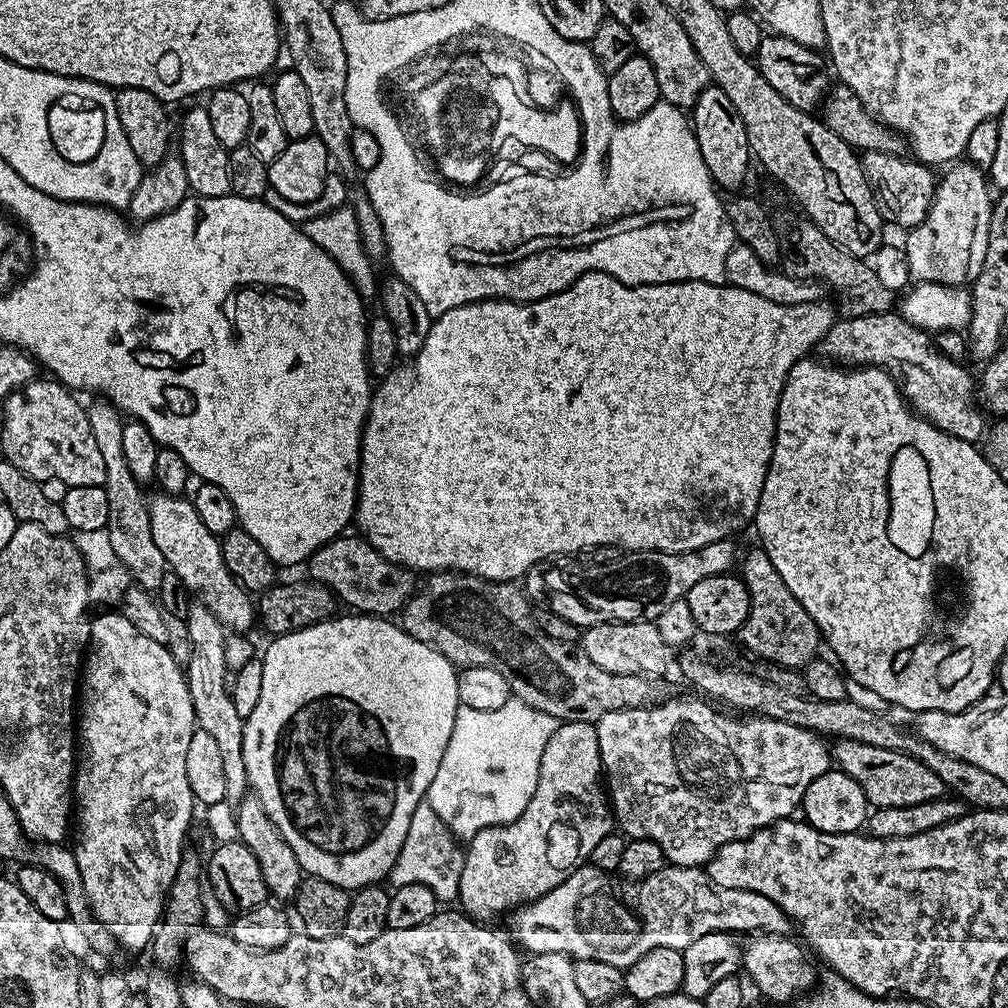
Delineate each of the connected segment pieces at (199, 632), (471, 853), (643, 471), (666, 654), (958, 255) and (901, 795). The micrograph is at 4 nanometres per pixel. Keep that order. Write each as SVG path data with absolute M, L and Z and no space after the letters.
M193 603L186 617L190 638L190 658L186 665L186 679L190 690L190 702L194 706L199 731L211 734L218 751L222 754L222 767L226 773L226 797L238 802L249 791L246 762L242 758L242 734L245 717L238 714L230 694L224 691L224 674L228 671L226 662L226 629L205 604Z
M569 720L557 723L554 734L550 734L550 742L546 742L546 750L542 750L542 766L538 770L538 782L534 790L534 798L530 798L526 810L522 810L522 814L518 814L518 818L514 822L502 826L490 826L486 830L478 830L478 834L474 834L471 840L467 841L458 904L464 907L461 909L467 915L480 922L491 921L491 916L500 916L503 912L509 911L508 913L511 913L513 910L519 910L525 904L530 904L532 901L550 894L550 890L554 890L554 886L566 882L566 878L570 878L570 874L591 857L594 846L598 846L598 842L602 842L602 838L606 838L613 830L614 813L610 807L610 797L606 791L605 781L602 779L598 734L596 733L595 723L586 720Z
M584 272L584 273L582 273L582 275L581 275L581 276L580 276L580 277L579 277L579 278L577 278L577 280L576 280L576 281L574 281L574 282L573 282L573 284L571 284L571 285L570 285L570 286L569 286L569 287L568 287L568 288L567 288L567 289L566 289L566 290L562 290L562 291L561 291L561 292L559 292L559 293L558 293L558 294L554 294L554 295L553 295L553 296L547 296L547 297L546 297L546 298L542 298L542 299L541 299L541 300L529 300L529 301L527 301L527 302L517 302L517 301L515 301L515 300L479 300L479 301L478 301L478 302L474 302L474 303L473 303L473 304L467 304L467 305L466 305L466 306L458 306L458 307L457 307L457 308L455 308L455 309L454 309L454 310L446 310L446 314L442 314L442 315L441 315L441 316L437 316L437 317L435 317L435 319L433 319L433 322L432 322L432 325L431 325L431 326L430 326L430 334L426 334L426 342L422 342L422 350L421 350L421 351L420 351L420 353L419 353L419 354L418 354L418 355L417 355L417 356L416 356L416 357L415 357L415 358L414 358L414 364L416 364L416 372L415 372L415 370L414 370L414 369L412 369L412 368L403 368L403 366L397 366L397 367L395 367L395 368L393 368L393 369L392 369L392 371L391 371L391 372L389 372L389 373L388 373L388 375L387 375L387 376L385 376L385 377L383 377L383 379L381 379L381 380L380 380L380 381L379 381L379 384L378 384L378 387L377 387L377 388L376 388L376 389L375 389L375 391L373 391L373 394L372 394L372 404L371 404L371 405L370 405L370 407L368 407L368 421L366 421L366 422L365 422L365 423L364 423L364 433L363 433L363 434L362 434L362 438L361 438L361 439L360 439L360 492L359 492L359 493L358 493L358 494L357 494L357 496L356 496L356 514L355 514L355 517L354 517L354 524L355 524L355 527L357 527L357 526L358 526L358 527L360 527L360 529L358 529L358 532L359 532L359 535L360 535L360 536L361 536L361 537L363 537L363 539L365 539L365 540L367 540L367 542L368 542L368 544L369 544L369 545L370 545L370 546L374 546L374 550L378 550L378 554L382 554L382 558L386 558L386 559L387 559L387 560L389 560L389 561L390 561L390 562L394 562L394 563L395 563L395 564L399 564L399 565L401 565L401 566L403 566L403 567L405 567L405 568L407 568L407 569L409 569L409 570L415 570L415 571L416 571L416 572L417 572L417 573L420 573L420 572L424 572L424 573L423 573L423 574L435 574L435 573L437 573L437 572L455 572L455 573L457 573L457 574L467 574L467 575L469 575L469 576L480 576L480 577L482 577L482 579L483 579L483 580L507 580L507 581L509 581L509 582L516 582L516 581L519 581L519 579L518 579L518 578L519 578L519 576L520 576L520 579L521 579L521 578L524 578L524 577L527 577L527 574L528 574L528 572L529 572L529 571L530 571L530 569L531 569L531 568L532 568L532 567L533 567L533 566L534 566L534 565L535 565L535 564L542 564L542 563L545 563L545 562L547 562L547 561L549 561L549 560L551 560L551 559L553 559L553 558L555 558L555 557L558 557L558 556L572 556L572 555L573 555L573 554L578 554L578 553L579 553L579 552L581 552L581 550L582 550L582 549L583 549L583 548L589 548L589 547L590 547L590 546L614 546L614 547L615 547L615 548L618 548L618 549L621 549L621 550L627 550L627 551L628 551L628 552L629 552L629 553L632 553L632 554L635 554L635 553L638 553L638 552L693 552L693 551L694 551L694 550L698 550L698 549L699 549L699 548L701 548L701 547L702 547L702 546L710 546L710 542L718 542L718 541L719 541L719 540L726 540L726 539L729 539L729 538L732 538L732 537L735 537L735 535L734 535L734 534L735 534L735 532L740 532L740 531L742 531L742 530L743 530L743 528L744 528L744 527L746 527L746 526L747 526L747 524L748 524L748 527L749 527L749 525L751 525L751 524L752 524L752 523L753 523L753 521L755 521L755 518L756 518L756 511L757 511L757 510L758 510L758 502L759 502L759 501L760 501L760 495L761 495L761 494L762 494L762 486L763 486L763 485L764 485L764 479L765 479L765 478L766 478L766 474L767 474L767 473L768 473L768 463L769 463L769 462L770 462L770 458L771 458L771 457L772 457L772 443L774 443L774 441L776 441L776 411L777 411L777 410L778 410L778 402L779 402L779 401L780 401L780 395L781 395L781 394L782 394L782 390L783 390L783 389L784 389L784 383L785 383L785 382L786 382L786 378L787 378L787 377L788 377L788 375L789 375L789 374L790 374L790 370L791 370L791 369L792 369L792 367L793 367L793 366L795 366L795 364L796 364L796 363L798 363L798 362L799 362L799 360L803 360L803 359L805 359L805 357L807 357L807 356L808 356L808 355L809 355L809 353L811 353L811 352L808 352L808 351L810 351L810 350L811 350L811 348L812 348L812 351L813 351L813 349L815 349L815 348L816 348L816 347L817 347L817 345L819 345L819 343L820 343L820 339L822 339L822 338L823 338L823 336L824 336L824 335L826 335L826 333L827 333L827 332L828 332L828 331L829 331L829 330L830 330L830 326L834 326L834 325L835 325L835 324L836 324L836 321L837 321L837 319L838 319L838 312L837 312L837 309L836 309L836 308L835 308L835 307L833 307L833 305L832 305L832 304L831 304L831 303L828 303L828 304L829 304L829 305L828 305L828 304L824 304L824 303L825 303L825 302L806 302L806 303L805 303L805 304L799 304L799 305L798 305L798 306L782 306L782 305L781 305L781 304L779 304L779 303L778 303L778 302L770 302L770 298L762 298L762 297L761 297L761 296L759 296L759 295L758 295L758 294L750 294L750 290L742 290L742 289L741 289L741 288L733 288L733 287L732 287L732 285L731 285L731 284L729 284L729 283L727 283L727 282L725 282L725 283L723 283L723 284L711 284L711 283L710 283L710 282L704 282L704 281L703 281L703 280L687 280L687 281L686 281L686 282L674 282L674 283L673 283L673 284L634 284L634 285L631 285L631 286L629 286L629 285L627 285L627 284L623 284L623 283L622 283L622 282L618 282L618 278L614 278L614 277L613 277L613 276L612 276L612 275L611 275L611 274L609 274L609 273L608 273L608 272Z
M631 620L630 622L616 621L615 624L599 624L593 628L583 629L578 641L579 647L584 655L589 656L602 670L610 670L610 674L634 674L635 676L646 676L657 678L664 676L668 672L668 667L673 667L674 650L662 639L662 634L658 634L655 623L651 620Z
M956 162L945 172L948 173L939 177L928 217L905 235L908 237L904 240L904 260L908 263L908 272L913 276L913 281L922 284L968 286L978 278L978 274L982 274L982 262L986 262L994 196L991 196L993 193L983 168L967 162Z
M836 740L831 745L830 756L835 767L845 772L858 786L862 786L862 794L866 794L869 805L873 809L886 806L918 806L918 802L936 800L945 791L944 784L930 770L930 766L922 766L918 758L910 758L898 750L882 750L882 746L866 746L866 742L853 740Z

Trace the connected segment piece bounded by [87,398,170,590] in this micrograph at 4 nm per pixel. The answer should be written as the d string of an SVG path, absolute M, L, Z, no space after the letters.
M103 398L93 399L93 404L87 405L90 418L90 430L94 433L94 442L106 465L106 499L110 506L110 518L106 529L110 543L114 546L114 554L122 558L122 566L132 576L139 587L149 590L160 590L164 586L164 578L170 569L166 558L162 558L162 550L158 550L154 542L154 533L150 530L150 514L148 513L148 499L143 492L141 481L130 474L130 466L126 466L126 457L122 451L122 430L126 423L119 408L109 404Z

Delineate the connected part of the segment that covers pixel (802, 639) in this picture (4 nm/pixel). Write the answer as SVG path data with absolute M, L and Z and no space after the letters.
M753 546L745 556L743 553L738 564L738 575L744 581L752 603L750 614L740 627L738 639L754 655L769 660L767 663L772 666L800 670L805 664L817 659L821 655L820 648L822 649L820 627L814 618L810 618L810 614L806 614L802 602L790 594L786 582L782 582L778 570L774 570L774 562L770 562L763 548Z

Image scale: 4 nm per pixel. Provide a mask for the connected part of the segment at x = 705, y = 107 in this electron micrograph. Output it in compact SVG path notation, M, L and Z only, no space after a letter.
M715 86L704 88L690 109L690 123L692 132L696 135L698 150L702 150L702 162L706 162L706 170L712 175L712 183L720 190L743 189L740 187L748 176L750 149L746 138L746 126L738 110L734 110L730 98L726 98L724 91Z

